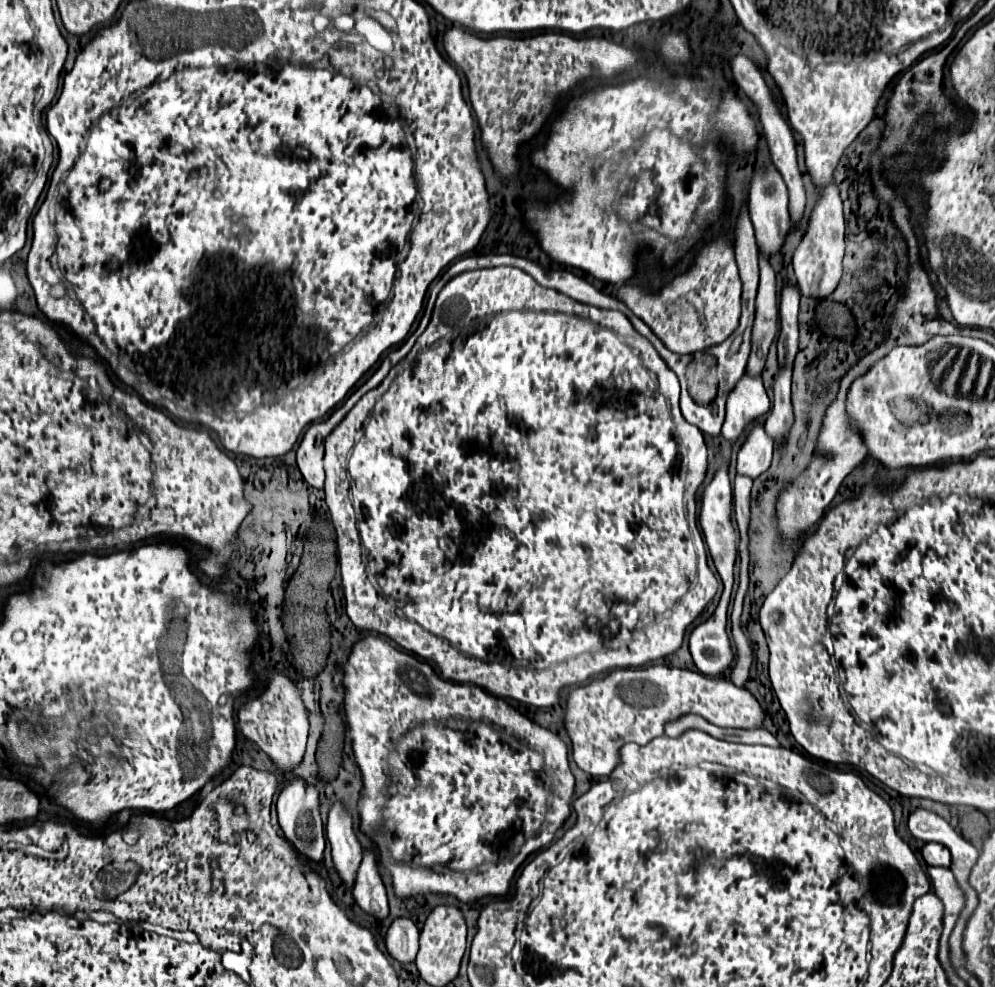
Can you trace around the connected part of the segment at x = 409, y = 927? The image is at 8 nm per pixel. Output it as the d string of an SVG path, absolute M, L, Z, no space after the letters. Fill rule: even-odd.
M408 916L396 918L386 932L386 948L388 948L390 956L394 956L398 962L402 962L402 964L414 962L416 952L418 952L416 922Z

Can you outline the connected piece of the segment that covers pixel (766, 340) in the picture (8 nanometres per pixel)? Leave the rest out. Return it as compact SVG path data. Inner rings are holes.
M760 258L760 286L756 296L756 318L752 328L752 350L748 358L748 372L760 374L766 362L768 348L778 330L778 298L776 276L768 258Z

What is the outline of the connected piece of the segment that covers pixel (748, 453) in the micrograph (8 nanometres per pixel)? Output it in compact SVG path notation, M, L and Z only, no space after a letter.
M754 422L738 452L738 474L758 478L762 472L766 472L772 460L772 448L774 442L764 430L764 424Z

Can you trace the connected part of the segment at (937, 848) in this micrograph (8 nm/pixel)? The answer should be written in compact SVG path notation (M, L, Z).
M926 844L922 848L922 856L928 866L950 866L950 850L940 844Z

